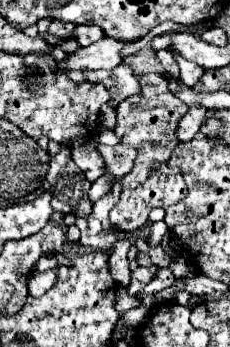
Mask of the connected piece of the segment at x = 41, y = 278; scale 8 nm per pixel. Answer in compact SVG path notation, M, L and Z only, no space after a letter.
M49 269L49 271L35 271L29 279L29 293L33 297L41 297L43 293L47 293L57 281L57 269Z

